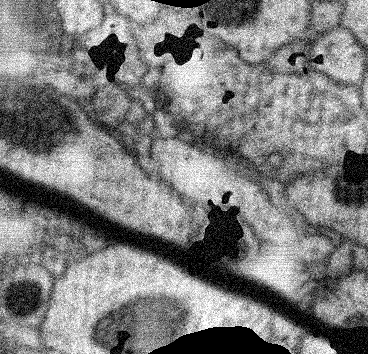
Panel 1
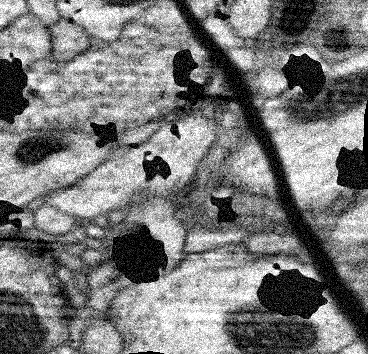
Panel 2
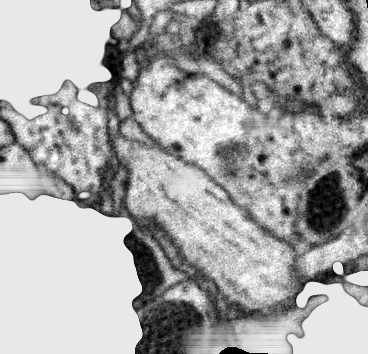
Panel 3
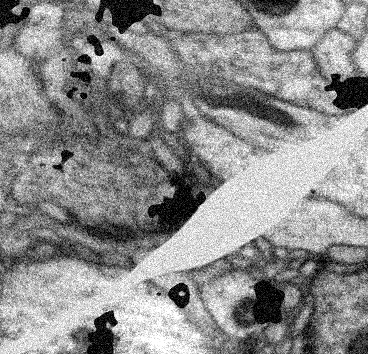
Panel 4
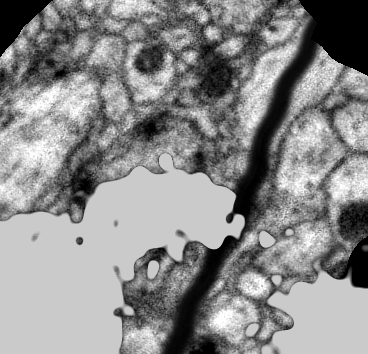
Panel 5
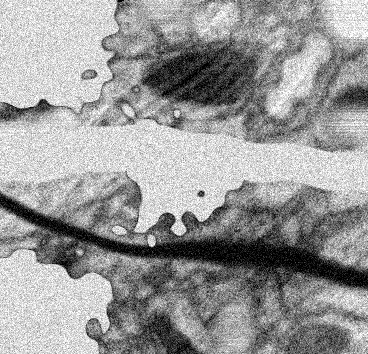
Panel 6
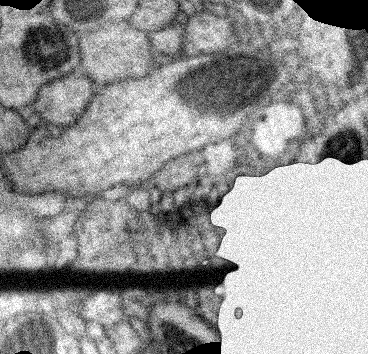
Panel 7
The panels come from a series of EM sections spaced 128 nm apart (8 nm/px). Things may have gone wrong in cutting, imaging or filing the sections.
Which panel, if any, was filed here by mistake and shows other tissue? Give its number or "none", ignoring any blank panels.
3

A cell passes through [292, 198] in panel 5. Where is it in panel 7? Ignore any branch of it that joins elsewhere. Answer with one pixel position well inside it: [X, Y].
[62, 103]

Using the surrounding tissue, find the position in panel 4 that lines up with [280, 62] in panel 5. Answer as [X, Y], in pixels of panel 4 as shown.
[333, 235]

